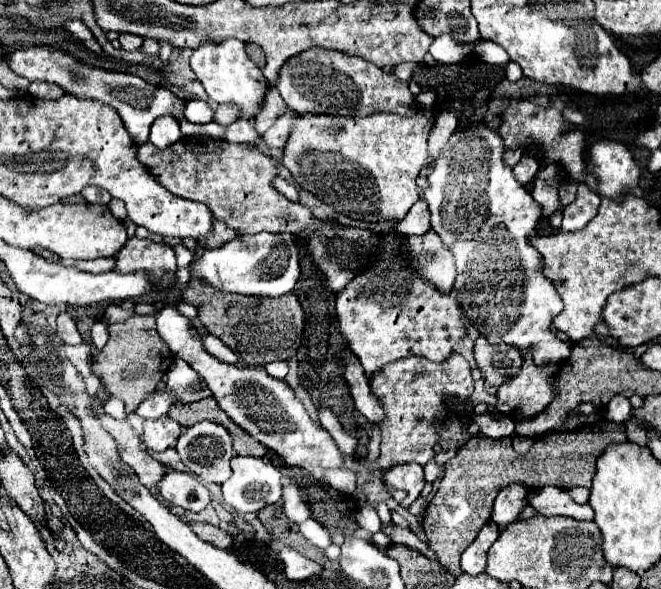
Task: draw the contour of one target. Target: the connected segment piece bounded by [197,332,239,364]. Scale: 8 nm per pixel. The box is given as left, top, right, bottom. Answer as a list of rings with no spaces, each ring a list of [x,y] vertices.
[[[197,332],[197,334],[201,336],[203,348],[205,348],[213,358],[217,358],[217,360],[221,360],[221,362],[229,362],[229,364],[237,364],[237,362],[239,362],[239,358],[237,358],[219,338],[215,338],[215,336],[211,336],[211,334],[201,334],[201,332]]]

